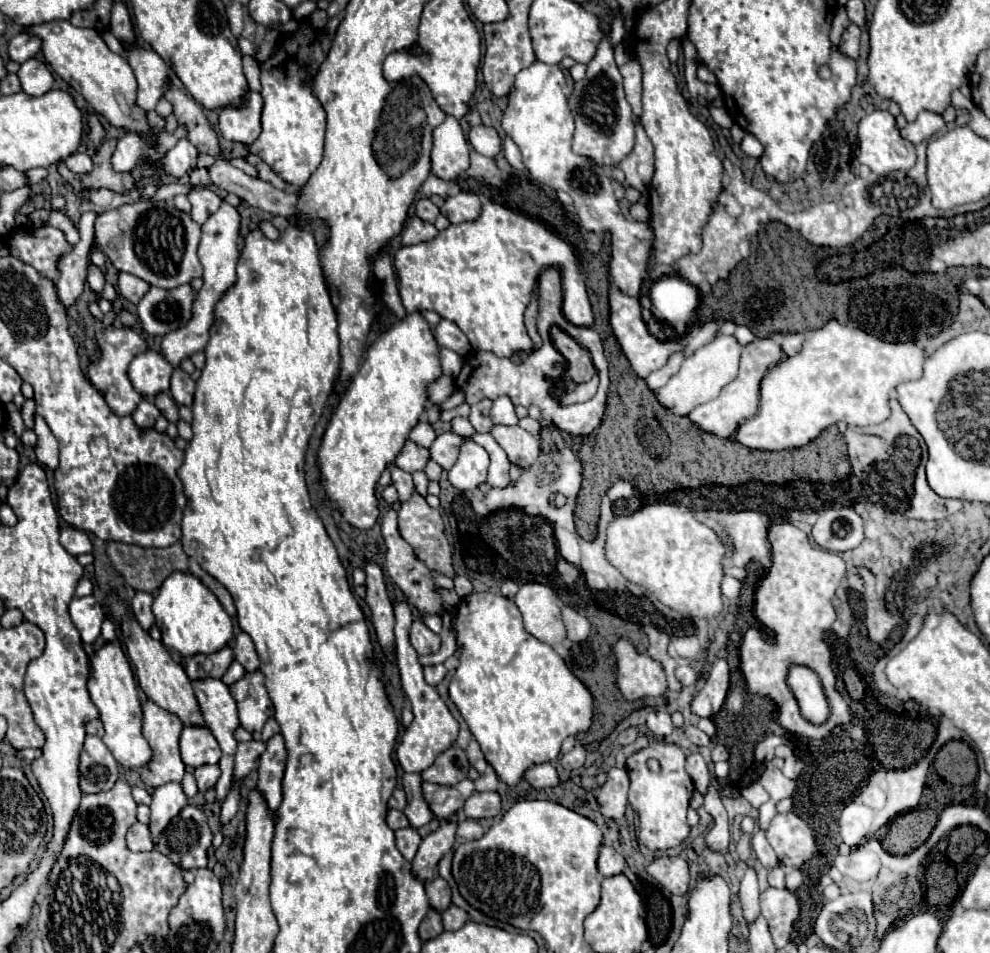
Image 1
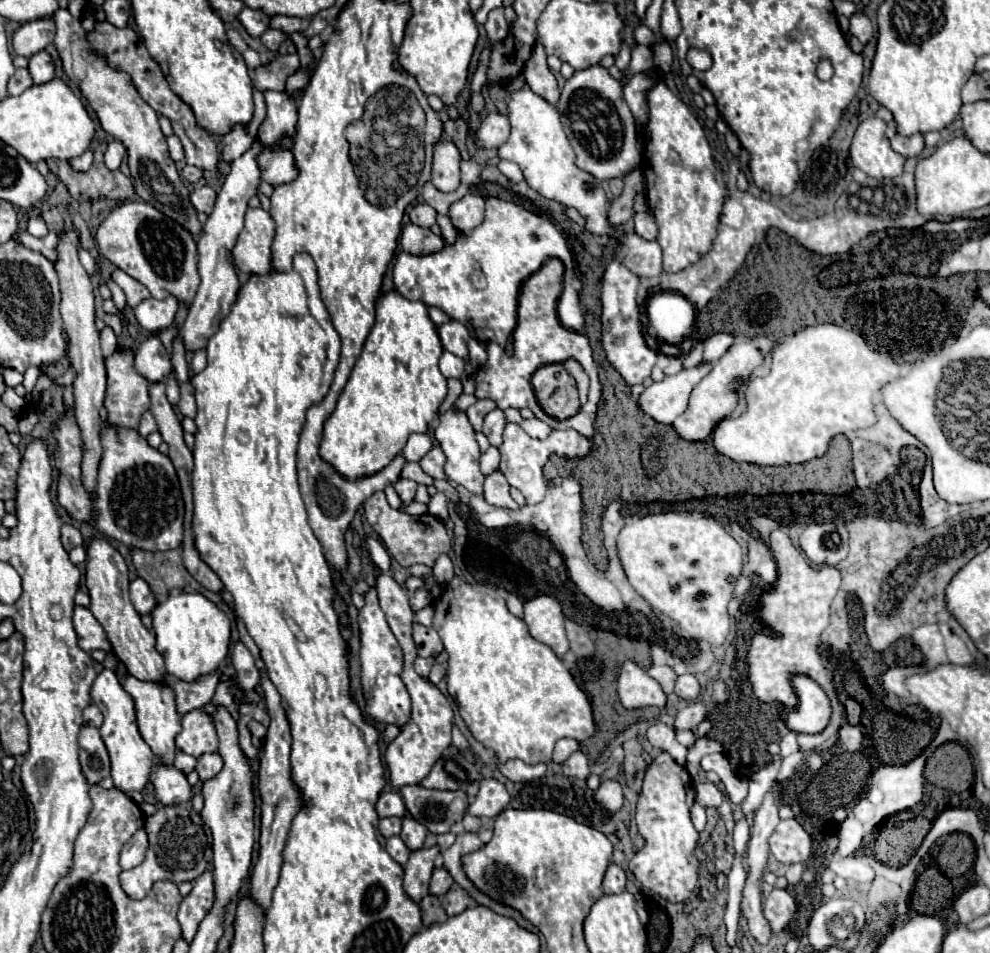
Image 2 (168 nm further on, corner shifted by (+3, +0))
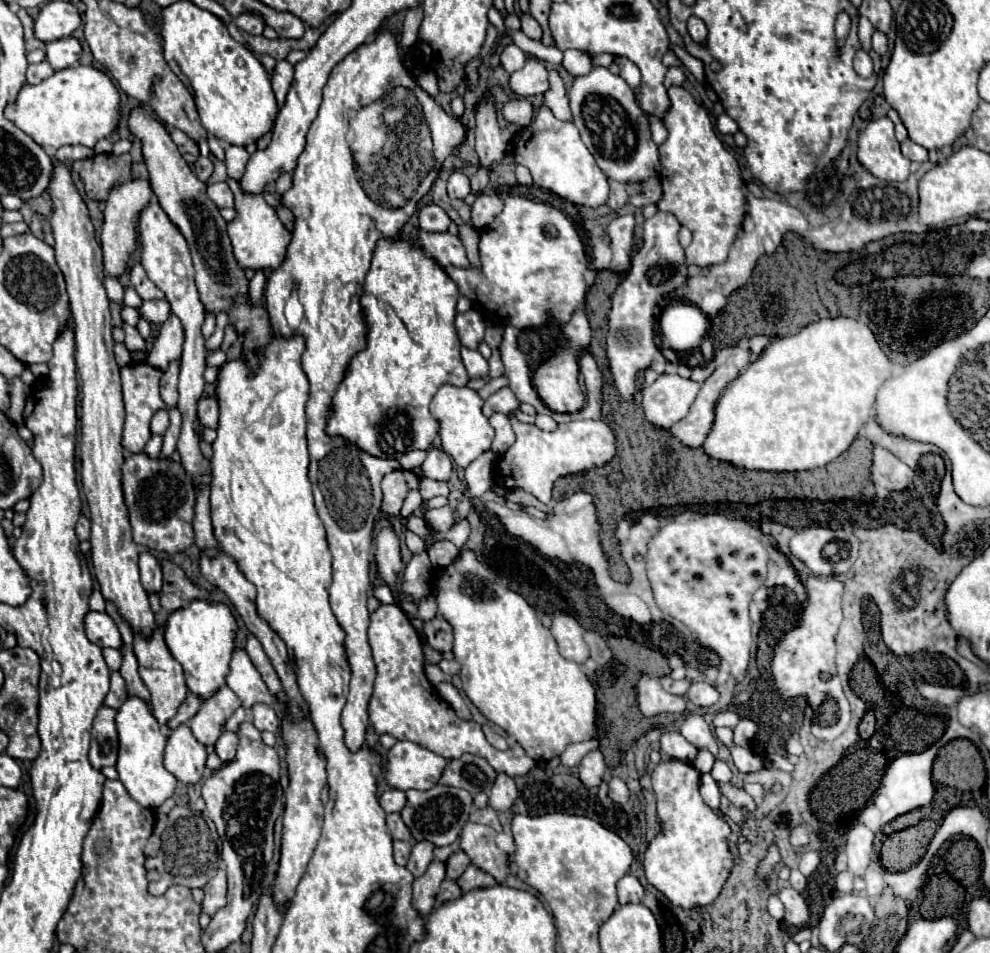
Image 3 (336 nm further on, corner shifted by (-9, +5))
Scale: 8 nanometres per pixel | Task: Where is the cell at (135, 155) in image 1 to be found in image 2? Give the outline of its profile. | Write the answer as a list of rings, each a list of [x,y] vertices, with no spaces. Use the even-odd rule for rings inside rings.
[[[110,141],[108,143],[108,149],[106,149],[106,153],[104,153],[104,163],[106,163],[106,167],[108,169],[118,169],[120,167],[120,163],[122,163],[122,159],[124,159],[124,155],[126,155],[126,147],[120,143],[120,141]]]

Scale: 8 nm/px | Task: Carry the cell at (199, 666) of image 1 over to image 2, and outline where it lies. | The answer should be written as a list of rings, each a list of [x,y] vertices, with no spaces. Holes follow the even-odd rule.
[[[214,671],[212,675],[200,677],[196,683],[184,683],[176,677],[170,677],[168,685],[176,693],[176,711],[178,711],[178,715],[182,717],[192,709],[198,709],[198,707],[204,707],[206,703],[210,703],[212,695],[214,695],[214,689],[218,685],[218,677],[220,677],[218,671]]]

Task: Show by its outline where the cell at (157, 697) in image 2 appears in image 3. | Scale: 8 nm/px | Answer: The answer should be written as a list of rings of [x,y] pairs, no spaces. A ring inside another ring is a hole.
[[[154,630],[152,638],[146,640],[144,636],[134,636],[134,654],[138,658],[138,672],[142,682],[146,684],[148,692],[150,692],[150,708],[154,718],[160,722],[162,728],[166,728],[168,720],[174,718],[180,702],[184,702],[186,694],[188,694],[188,686],[184,682],[184,672],[182,666],[172,658],[168,646],[164,644],[164,636],[162,630]]]

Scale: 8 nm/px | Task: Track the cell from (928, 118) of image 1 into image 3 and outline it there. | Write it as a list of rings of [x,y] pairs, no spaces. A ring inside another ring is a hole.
[[[906,138],[906,140],[902,142],[902,154],[904,154],[906,158],[910,158],[912,162],[926,162],[926,160],[928,160],[928,150],[922,148],[922,146],[918,146],[918,144],[912,142],[910,138]]]

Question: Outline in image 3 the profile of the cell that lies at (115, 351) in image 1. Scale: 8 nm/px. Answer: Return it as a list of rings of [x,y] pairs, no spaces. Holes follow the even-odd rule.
[[[140,362],[140,364],[130,364],[120,368],[120,376],[122,376],[122,392],[124,392],[124,404],[126,404],[126,420],[124,420],[124,434],[122,434],[122,446],[136,454],[142,452],[146,442],[150,440],[150,418],[154,416],[156,410],[164,408],[164,402],[160,398],[160,390],[158,390],[158,382],[162,372]]]

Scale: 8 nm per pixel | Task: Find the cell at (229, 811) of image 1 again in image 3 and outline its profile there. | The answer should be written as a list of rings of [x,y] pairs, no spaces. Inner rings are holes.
[[[238,648],[234,650],[226,684],[240,696],[244,708],[252,708],[254,704],[268,704],[268,706],[276,704],[274,694],[266,688],[258,670],[254,668],[244,650]]]

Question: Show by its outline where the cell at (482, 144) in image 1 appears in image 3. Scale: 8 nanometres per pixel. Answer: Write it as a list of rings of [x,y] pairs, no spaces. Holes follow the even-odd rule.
[[[516,98],[516,100],[510,100],[504,104],[502,108],[502,114],[504,114],[504,120],[508,124],[516,124],[516,126],[528,126],[532,122],[532,116],[534,116],[534,108],[528,100],[524,98]]]

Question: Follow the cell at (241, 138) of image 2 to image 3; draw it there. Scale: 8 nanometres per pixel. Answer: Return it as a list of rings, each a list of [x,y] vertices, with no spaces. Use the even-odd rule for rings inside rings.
[[[226,146],[226,168],[228,168],[228,176],[232,176],[234,180],[240,180],[246,168],[250,154],[246,152],[244,146]]]

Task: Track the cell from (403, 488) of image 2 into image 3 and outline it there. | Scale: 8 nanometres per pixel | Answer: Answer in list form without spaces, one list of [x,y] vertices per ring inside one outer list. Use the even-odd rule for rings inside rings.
[[[422,478],[420,480],[420,494],[422,498],[430,500],[434,496],[448,496],[450,494],[450,488],[446,482],[442,480],[432,480],[432,478]]]

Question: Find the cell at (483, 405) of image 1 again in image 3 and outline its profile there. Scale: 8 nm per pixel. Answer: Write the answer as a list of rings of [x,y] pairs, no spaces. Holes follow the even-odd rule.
[[[500,388],[496,394],[492,394],[492,396],[484,402],[484,414],[486,414],[488,418],[490,418],[494,412],[512,414],[518,406],[520,406],[520,402],[518,402],[516,396],[510,392],[510,388]]]

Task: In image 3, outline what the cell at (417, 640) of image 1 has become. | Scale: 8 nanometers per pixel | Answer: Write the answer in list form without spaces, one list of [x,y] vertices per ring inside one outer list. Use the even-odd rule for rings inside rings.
[[[432,618],[428,622],[424,622],[424,634],[426,634],[426,642],[438,650],[438,652],[448,652],[452,650],[454,644],[454,634],[452,634],[452,626],[446,620],[438,620]]]

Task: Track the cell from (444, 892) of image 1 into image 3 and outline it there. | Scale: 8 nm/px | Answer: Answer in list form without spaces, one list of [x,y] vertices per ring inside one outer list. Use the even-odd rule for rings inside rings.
[[[460,850],[460,852],[454,852],[448,860],[446,860],[446,878],[450,880],[458,880],[460,874],[464,874],[464,870],[468,868],[470,864],[470,858]]]

